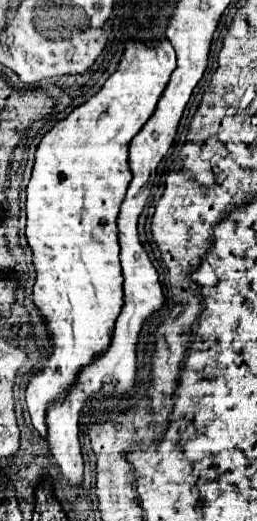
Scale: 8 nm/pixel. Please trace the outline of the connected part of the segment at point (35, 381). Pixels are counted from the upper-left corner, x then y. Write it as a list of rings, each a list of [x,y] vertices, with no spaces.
[[[160,38],[152,46],[146,46],[140,40],[126,40],[126,48],[116,72],[106,80],[100,92],[96,92],[82,106],[74,108],[64,120],[46,132],[38,144],[32,178],[26,188],[26,240],[32,250],[32,262],[36,270],[32,302],[36,304],[46,324],[48,336],[52,336],[52,354],[48,356],[44,368],[30,378],[26,388],[26,404],[34,428],[44,438],[48,404],[62,400],[68,388],[74,384],[80,368],[90,364],[100,352],[108,348],[114,322],[122,310],[124,290],[118,258],[120,246],[116,218],[132,180],[132,172],[128,168],[128,146],[152,116],[174,68],[176,52],[166,38]]]

